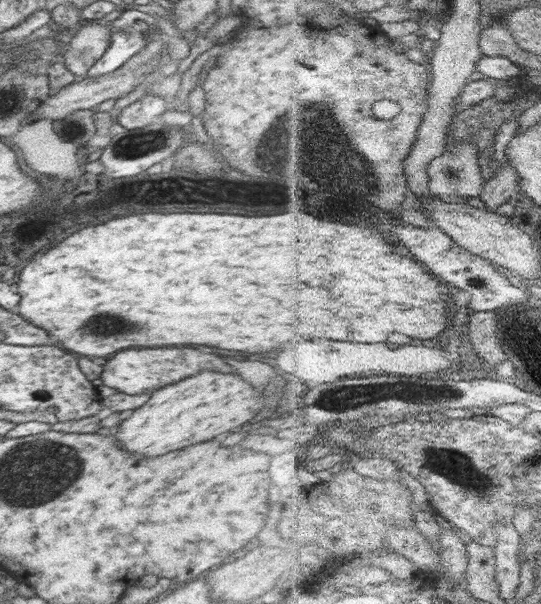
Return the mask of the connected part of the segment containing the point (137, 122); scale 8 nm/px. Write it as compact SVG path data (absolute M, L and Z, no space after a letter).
M145 95L127 106L117 117L116 122L127 130L145 128L159 120L166 111L168 111L167 102L161 96Z

